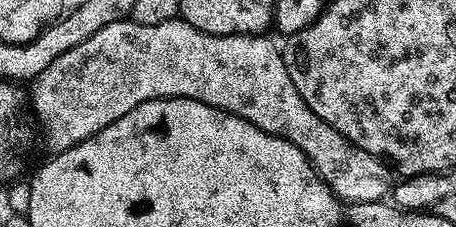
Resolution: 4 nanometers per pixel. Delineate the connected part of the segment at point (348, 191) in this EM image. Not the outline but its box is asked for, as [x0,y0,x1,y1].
[28,17,396,204]

